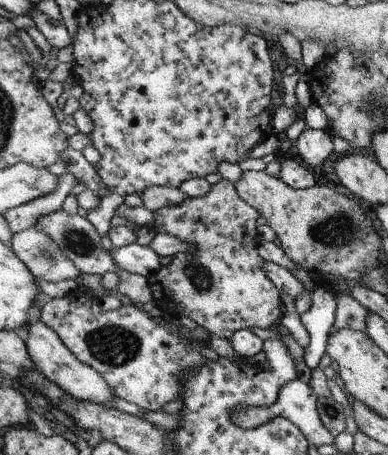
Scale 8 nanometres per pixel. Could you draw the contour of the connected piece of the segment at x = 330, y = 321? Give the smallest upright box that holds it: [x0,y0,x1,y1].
[299,288,336,370]

